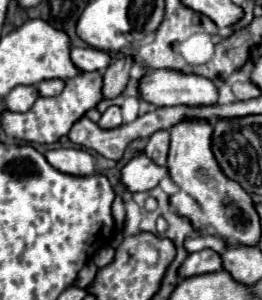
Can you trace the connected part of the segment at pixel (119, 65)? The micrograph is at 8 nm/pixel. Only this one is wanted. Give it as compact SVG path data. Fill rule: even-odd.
M122 57L116 59L108 65L108 69L104 71L104 81L102 81L102 97L104 99L114 99L118 97L126 83L128 83L128 71L132 67L132 59L130 57Z

